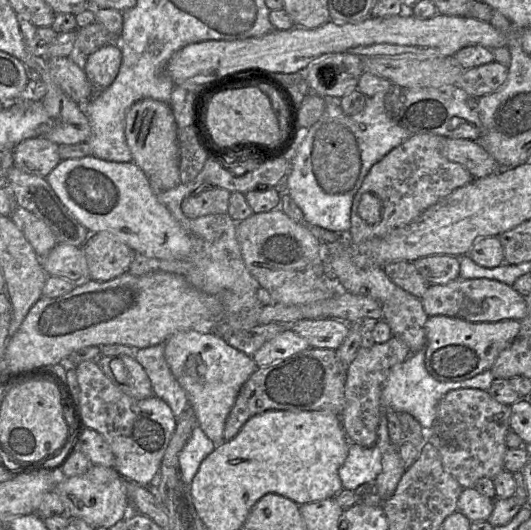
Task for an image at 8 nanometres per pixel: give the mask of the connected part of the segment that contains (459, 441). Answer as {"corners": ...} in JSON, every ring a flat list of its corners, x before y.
{"corners":[[474,388,452,390,438,403,433,426,428,431,428,441,437,448,444,469,463,488,474,487,477,480,493,479,504,471,510,406,496,401,487,391]]}

